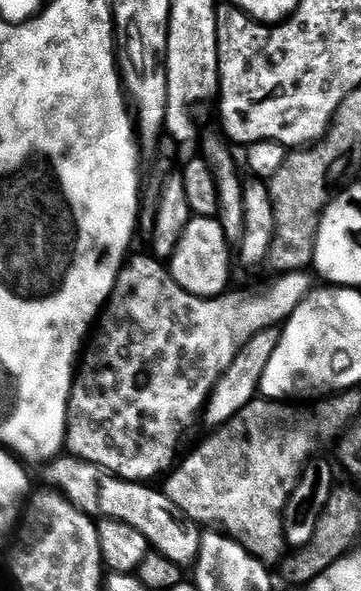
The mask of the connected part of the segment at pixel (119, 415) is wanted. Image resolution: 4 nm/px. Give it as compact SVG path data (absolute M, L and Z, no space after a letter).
M147 255L147 257L131 256L126 264L122 266L120 275L112 287L112 295L102 308L101 314L88 338L88 344L85 346L76 366L74 382L70 388L68 415L66 416L65 452L71 457L78 458L79 461L87 461L96 467L107 469L108 472L116 477L124 478L125 481L150 483L155 480L153 477L160 476L159 478L161 478L163 475L169 474L176 461L174 451L178 445L178 433L184 432L189 427L197 413L199 416L209 400L210 392L214 389L215 383L226 374L228 367L232 367L235 355L252 340L254 334L265 329L279 328L294 314L296 307L300 307L300 303L304 303L304 299L312 292L312 284L310 285L308 274L309 272L299 271L275 276L273 278L275 281L263 293L256 293L252 297L249 297L246 293L234 293L235 291L227 291L221 297L197 297L188 291L184 291L184 287L180 287L180 283L176 283L176 279L170 274L169 268L157 257L153 255Z

